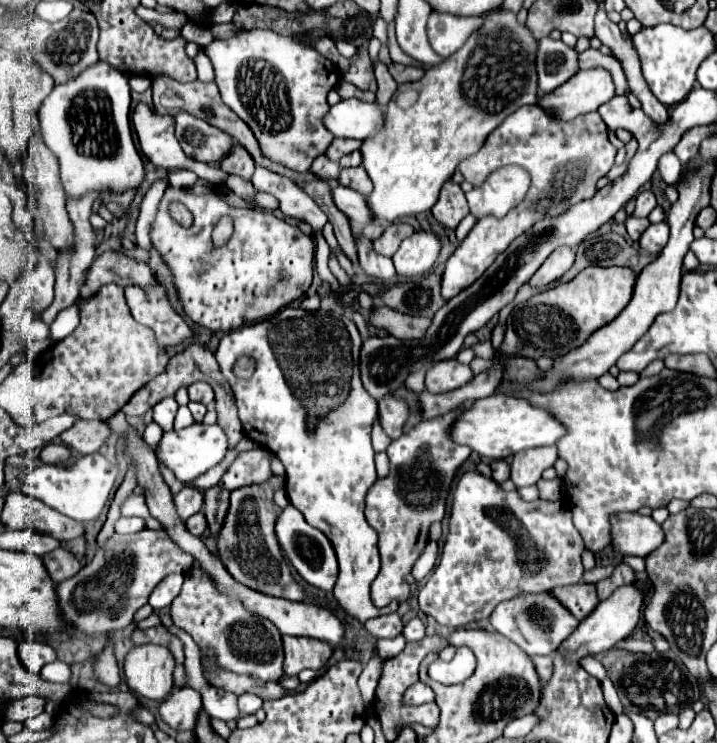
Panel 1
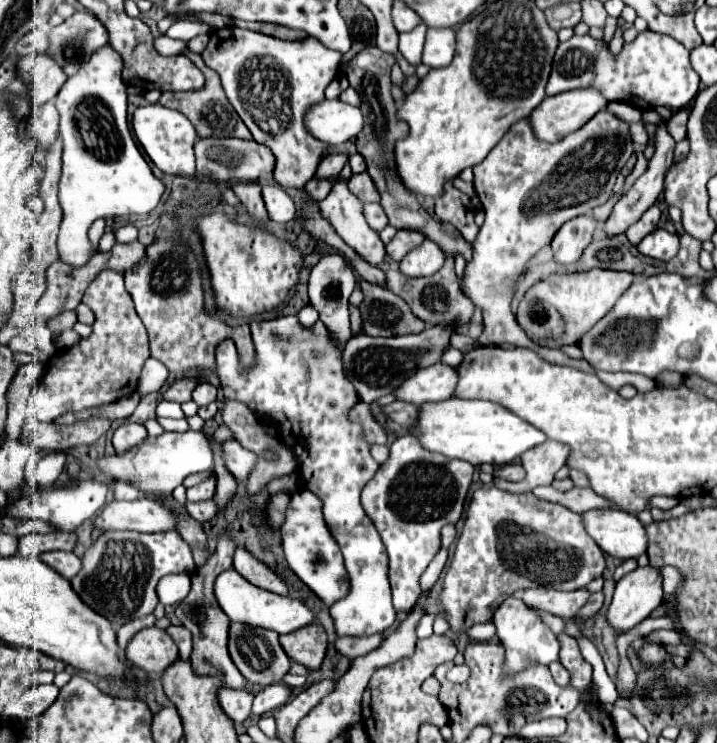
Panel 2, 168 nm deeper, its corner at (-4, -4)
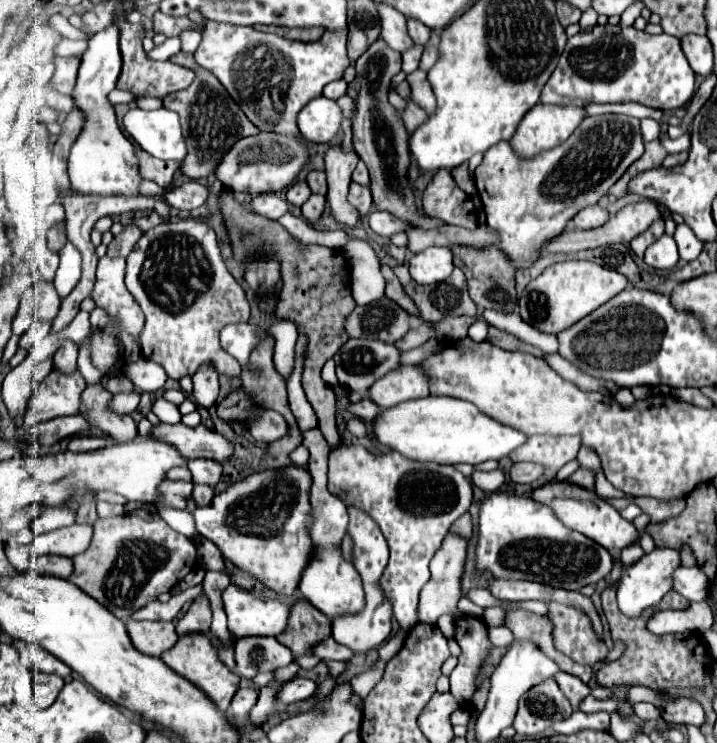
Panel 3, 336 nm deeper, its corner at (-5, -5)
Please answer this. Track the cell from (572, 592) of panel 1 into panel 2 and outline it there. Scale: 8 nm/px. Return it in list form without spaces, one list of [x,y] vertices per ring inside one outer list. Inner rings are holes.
[[[521,589],[515,591],[513,597],[521,599],[523,603],[527,603],[529,607],[537,607],[537,609],[545,609],[561,619],[571,619],[589,599],[589,591],[587,589],[577,589],[571,593],[565,591],[555,591],[555,589]]]

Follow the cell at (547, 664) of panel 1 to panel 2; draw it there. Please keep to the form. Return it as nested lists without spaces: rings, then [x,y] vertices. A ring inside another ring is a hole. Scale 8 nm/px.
[[[559,661],[551,663],[551,665],[549,665],[549,669],[551,669],[551,675],[553,675],[553,679],[555,679],[555,683],[557,683],[557,685],[561,685],[561,687],[567,687],[567,685],[569,685],[571,675],[569,675],[569,671],[567,671]]]

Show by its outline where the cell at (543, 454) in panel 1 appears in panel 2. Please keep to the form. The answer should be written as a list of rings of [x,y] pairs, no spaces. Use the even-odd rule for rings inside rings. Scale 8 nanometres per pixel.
[[[545,441],[539,447],[533,447],[531,451],[525,451],[521,455],[521,463],[527,471],[527,477],[519,483],[495,479],[493,485],[509,491],[509,493],[527,493],[533,491],[539,485],[551,485],[555,479],[555,473],[565,465],[569,457],[569,447],[555,441]]]

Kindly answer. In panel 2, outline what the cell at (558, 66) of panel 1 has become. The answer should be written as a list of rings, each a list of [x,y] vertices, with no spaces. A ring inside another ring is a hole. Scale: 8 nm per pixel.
[[[643,31],[631,43],[625,43],[617,55],[609,51],[603,39],[593,39],[591,35],[573,35],[569,41],[559,43],[557,47],[553,71],[547,83],[547,95],[587,87],[603,91],[607,101],[631,103],[641,111],[659,105],[677,111],[695,99],[699,91],[699,75],[689,63],[689,51],[669,35]]]

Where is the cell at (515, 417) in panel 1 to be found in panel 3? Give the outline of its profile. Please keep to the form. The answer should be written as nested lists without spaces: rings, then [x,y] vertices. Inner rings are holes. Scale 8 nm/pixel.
[[[444,396],[408,400],[404,404],[398,404],[396,408],[382,410],[382,414],[376,418],[374,432],[380,444],[386,444],[412,460],[472,466],[486,460],[508,458],[510,452],[520,448],[528,438],[516,428],[486,416],[474,404]]]

